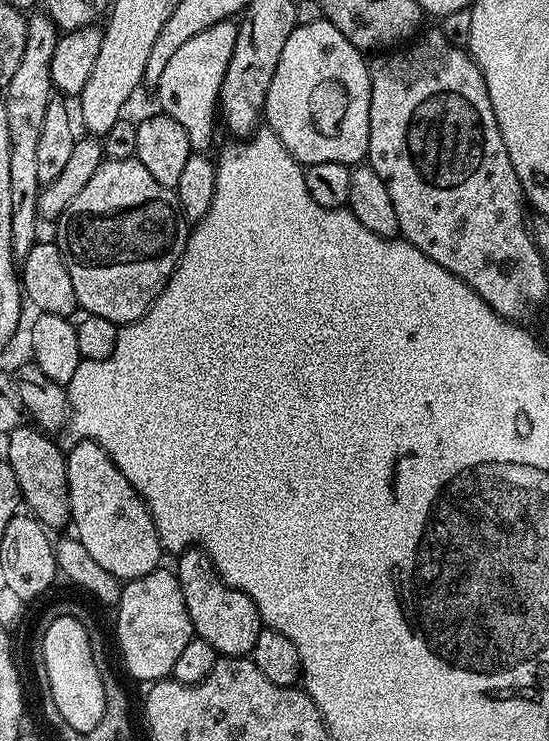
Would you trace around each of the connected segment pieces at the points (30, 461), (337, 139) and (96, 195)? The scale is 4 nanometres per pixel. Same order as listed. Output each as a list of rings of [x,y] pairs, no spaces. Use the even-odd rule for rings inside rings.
[[[21,426],[7,433],[8,452],[6,459],[14,466],[18,478],[20,498],[23,507],[35,516],[45,528],[68,528],[70,510],[70,490],[68,489],[68,462],[65,453],[55,444],[49,433],[35,426]]]
[[[320,19],[311,22],[309,25],[297,24],[296,28],[290,34],[290,38],[286,38],[286,46],[282,46],[282,58],[278,58],[278,66],[274,70],[274,78],[270,78],[270,90],[264,99],[263,119],[268,120],[267,127],[271,132],[279,138],[282,146],[286,146],[286,150],[294,159],[300,161],[301,165],[317,164],[318,162],[338,162],[339,164],[347,164],[356,166],[361,163],[368,155],[368,143],[370,142],[370,94],[372,93],[372,74],[370,71],[369,61],[366,59],[365,53],[354,47],[339,32],[338,29],[328,19]]]
[[[135,158],[130,160],[105,159],[104,163],[98,166],[98,170],[94,170],[94,178],[90,178],[90,182],[86,182],[85,188],[76,195],[74,202],[70,202],[70,206],[66,206],[66,210],[60,213],[54,227],[56,227],[54,243],[60,248],[62,258],[66,262],[66,270],[70,270],[70,282],[74,282],[74,294],[76,295],[77,305],[81,309],[85,308],[83,311],[87,315],[106,318],[118,326],[133,324],[160,297],[161,290],[166,286],[168,279],[172,277],[176,263],[179,262],[180,256],[184,252],[184,247],[188,244],[188,233],[190,231],[189,221],[184,218],[184,211],[180,209],[180,203],[175,191],[162,186],[158,182],[154,182],[153,176],[150,175],[150,170],[146,170],[146,166],[142,166],[142,162]]]

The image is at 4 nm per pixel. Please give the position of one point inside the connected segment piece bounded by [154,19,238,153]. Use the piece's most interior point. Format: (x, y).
(189, 89)

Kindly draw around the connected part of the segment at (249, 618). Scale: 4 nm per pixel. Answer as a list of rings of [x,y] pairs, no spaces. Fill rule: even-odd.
[[[185,548],[179,553],[177,560],[180,561],[174,565],[174,571],[182,586],[182,598],[190,614],[193,633],[199,639],[210,642],[210,646],[214,646],[221,657],[248,656],[254,642],[258,642],[262,627],[260,615],[252,599],[242,590],[230,586],[217,574],[214,562],[203,548]]]

